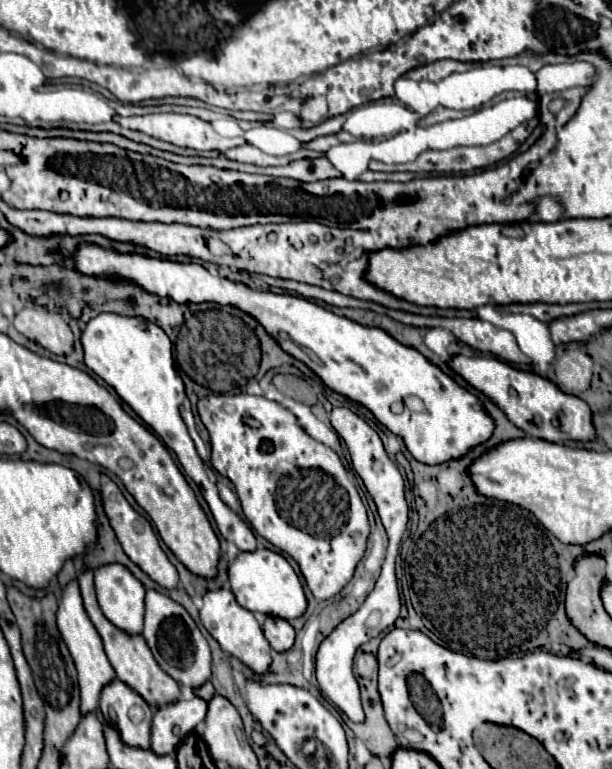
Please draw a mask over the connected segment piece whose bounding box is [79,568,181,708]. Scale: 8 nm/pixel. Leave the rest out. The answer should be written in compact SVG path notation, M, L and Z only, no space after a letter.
M85 568L81 574L79 574L79 588L81 588L81 596L83 596L83 602L85 602L85 610L93 622L93 626L97 628L101 640L103 640L103 646L105 646L105 652L107 652L107 658L115 670L115 676L119 680L123 680L125 684L129 684L137 694L141 694L149 706L157 708L157 706L163 706L167 702L177 702L181 698L181 690L179 690L179 684L161 670L161 666L157 666L157 660L153 658L145 638L141 634L129 634L129 632L121 632L117 626L113 626L101 612L99 604L97 604L97 598L95 598L95 588L93 588L93 570L91 568Z

